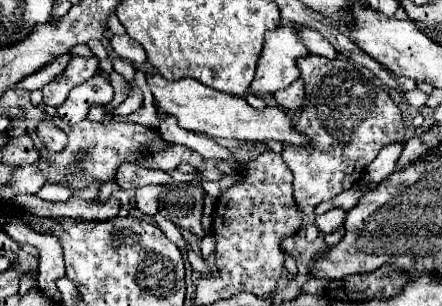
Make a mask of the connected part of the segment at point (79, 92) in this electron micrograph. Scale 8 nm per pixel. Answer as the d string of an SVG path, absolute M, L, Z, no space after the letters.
M94 76L94 78L86 80L84 84L72 88L66 102L62 106L58 106L58 116L66 124L82 122L92 106L110 104L112 96L114 96L114 90L108 84L108 80L100 80L100 76Z

